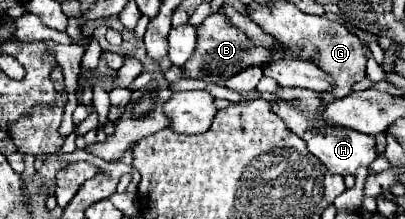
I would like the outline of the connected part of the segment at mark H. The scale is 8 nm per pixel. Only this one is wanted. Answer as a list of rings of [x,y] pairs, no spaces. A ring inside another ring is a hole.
[[[279,86],[275,96],[279,98],[277,102],[271,104],[271,110],[287,124],[287,128],[291,132],[295,132],[301,140],[305,140],[309,152],[313,156],[317,156],[329,172],[333,174],[355,174],[355,170],[359,166],[369,166],[375,158],[377,158],[377,150],[375,150],[375,138],[369,134],[361,134],[357,130],[351,128],[335,128],[329,124],[321,122],[321,106],[325,106],[323,98],[319,92],[313,90],[305,90],[305,88],[283,88]]]

